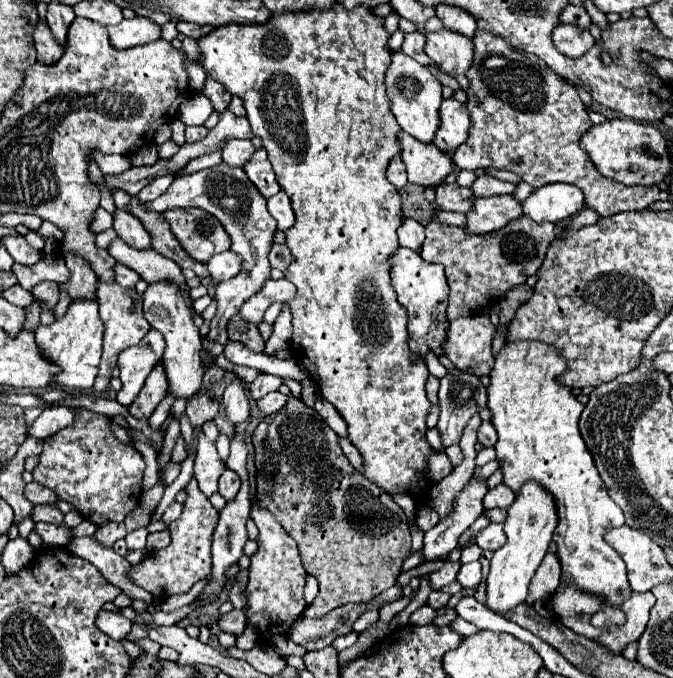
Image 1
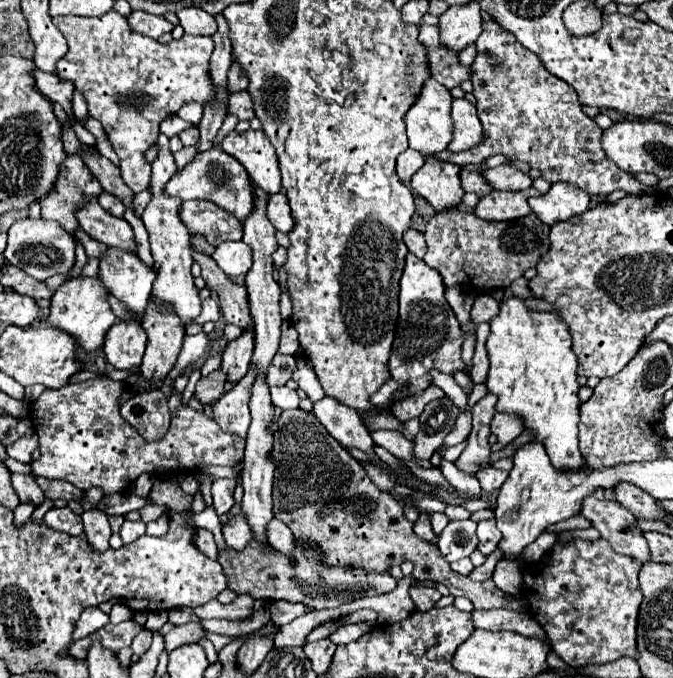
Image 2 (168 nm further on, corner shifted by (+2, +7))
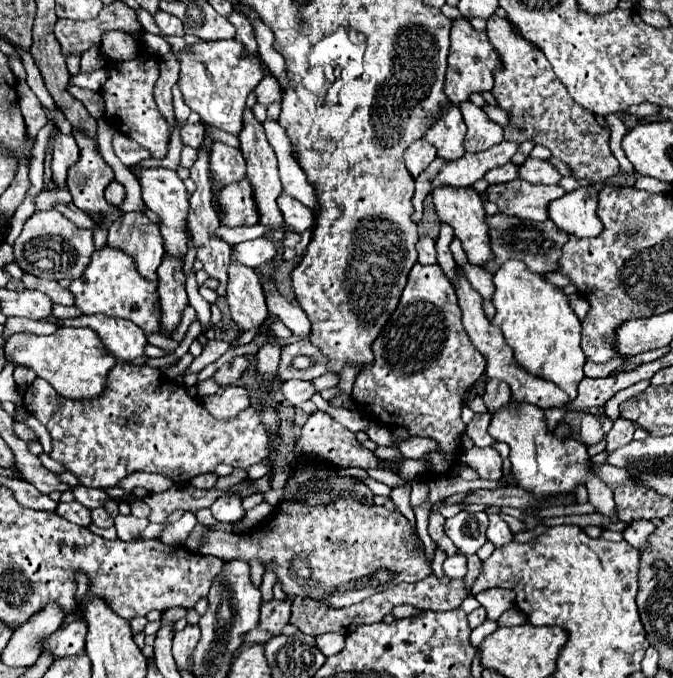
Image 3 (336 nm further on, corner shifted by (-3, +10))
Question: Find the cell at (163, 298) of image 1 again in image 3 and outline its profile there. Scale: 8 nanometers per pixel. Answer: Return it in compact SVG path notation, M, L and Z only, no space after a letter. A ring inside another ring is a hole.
M130 168L142 186L142 198L148 210L156 212L160 216L160 230L164 238L164 248L168 256L186 256L188 252L188 240L186 240L186 224L188 224L188 192L184 182L178 178L176 170L168 168Z

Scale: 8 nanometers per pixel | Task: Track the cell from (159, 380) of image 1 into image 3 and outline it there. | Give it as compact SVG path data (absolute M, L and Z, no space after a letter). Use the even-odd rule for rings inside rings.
M166 256L158 266L158 292L162 306L162 334L168 336L180 322L182 310L188 306L188 296L184 290L184 258Z

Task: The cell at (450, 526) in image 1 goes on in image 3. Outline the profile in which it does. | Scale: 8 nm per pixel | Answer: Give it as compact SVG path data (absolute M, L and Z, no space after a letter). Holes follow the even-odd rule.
M488 380L486 384L486 392L484 392L484 402L490 410L490 414L494 410L498 410L500 406L508 404L510 402L510 386L506 382L494 382L494 380Z

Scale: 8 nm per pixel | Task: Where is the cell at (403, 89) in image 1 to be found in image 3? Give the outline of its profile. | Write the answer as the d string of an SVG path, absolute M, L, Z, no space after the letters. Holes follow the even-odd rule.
M448 104L442 108L440 118L434 122L434 126L426 132L424 138L436 146L438 158L452 162L452 160L458 160L466 152L464 134L466 134L466 124L462 120L460 110Z

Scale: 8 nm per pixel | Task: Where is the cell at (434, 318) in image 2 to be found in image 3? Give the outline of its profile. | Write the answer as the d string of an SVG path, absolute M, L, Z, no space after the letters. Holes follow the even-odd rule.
M416 262L412 266L398 308L392 312L382 332L374 340L372 352L374 362L358 372L352 390L352 398L356 402L358 412L362 412L368 420L382 422L386 426L392 424L396 428L406 428L410 436L432 438L438 444L440 452L430 452L422 456L428 464L428 472L436 476L450 472L450 468L458 462L458 456L462 454L460 438L466 430L466 424L460 420L460 412L464 406L462 392L468 390L468 386L472 386L480 376L484 376L486 358L470 342L462 326L462 314L456 304L452 282L446 278L438 264L422 266Z

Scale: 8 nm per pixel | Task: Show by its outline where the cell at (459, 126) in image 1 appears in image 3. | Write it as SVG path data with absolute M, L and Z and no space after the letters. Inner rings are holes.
M464 102L460 108L464 122L468 126L466 132L466 152L482 152L504 140L504 130L496 122L492 122L482 108L472 102Z

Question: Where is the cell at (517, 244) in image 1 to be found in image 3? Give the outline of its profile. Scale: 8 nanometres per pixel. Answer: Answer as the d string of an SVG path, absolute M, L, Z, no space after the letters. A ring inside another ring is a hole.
M496 214L496 216L488 216L488 226L490 226L494 260L490 264L486 264L484 270L488 270L490 274L494 274L494 270L498 270L496 266L506 262L508 258L518 258L518 260L526 262L526 266L532 272L540 272L540 274L558 270L558 260L562 256L562 246L568 242L568 234L562 234L558 230L558 226L554 226L554 222L548 222L548 220L530 222L530 220L522 220L516 216Z

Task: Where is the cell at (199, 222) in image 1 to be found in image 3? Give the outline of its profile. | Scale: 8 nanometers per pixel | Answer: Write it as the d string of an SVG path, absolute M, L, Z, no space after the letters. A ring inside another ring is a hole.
M248 178L226 186L220 192L220 198L216 198L216 202L222 208L224 226L250 226L260 220Z

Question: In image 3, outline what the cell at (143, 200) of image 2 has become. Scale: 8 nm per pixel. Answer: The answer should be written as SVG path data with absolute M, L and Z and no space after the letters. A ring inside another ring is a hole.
M130 212L114 220L108 234L108 246L134 256L136 268L146 280L156 280L156 268L164 258L164 240L160 230L146 214Z

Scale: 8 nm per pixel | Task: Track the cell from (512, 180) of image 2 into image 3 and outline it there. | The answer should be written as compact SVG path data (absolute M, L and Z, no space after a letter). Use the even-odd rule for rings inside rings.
M528 158L522 164L520 178L528 180L530 184L558 184L562 176L560 176L560 172L548 160Z

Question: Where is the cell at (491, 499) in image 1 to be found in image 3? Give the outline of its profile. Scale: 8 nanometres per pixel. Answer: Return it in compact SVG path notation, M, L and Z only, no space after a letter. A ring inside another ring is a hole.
M470 448L460 458L466 466L474 468L480 478L486 480L500 480L502 478L502 458L494 448Z

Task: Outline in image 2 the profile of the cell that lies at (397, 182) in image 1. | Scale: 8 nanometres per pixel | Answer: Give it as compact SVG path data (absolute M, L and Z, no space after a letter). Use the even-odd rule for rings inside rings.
M415 149L403 151L403 153L397 157L397 175L399 175L399 179L401 179L405 185L409 185L411 175L413 175L421 165L423 165L423 155L421 155L419 151L415 151Z

